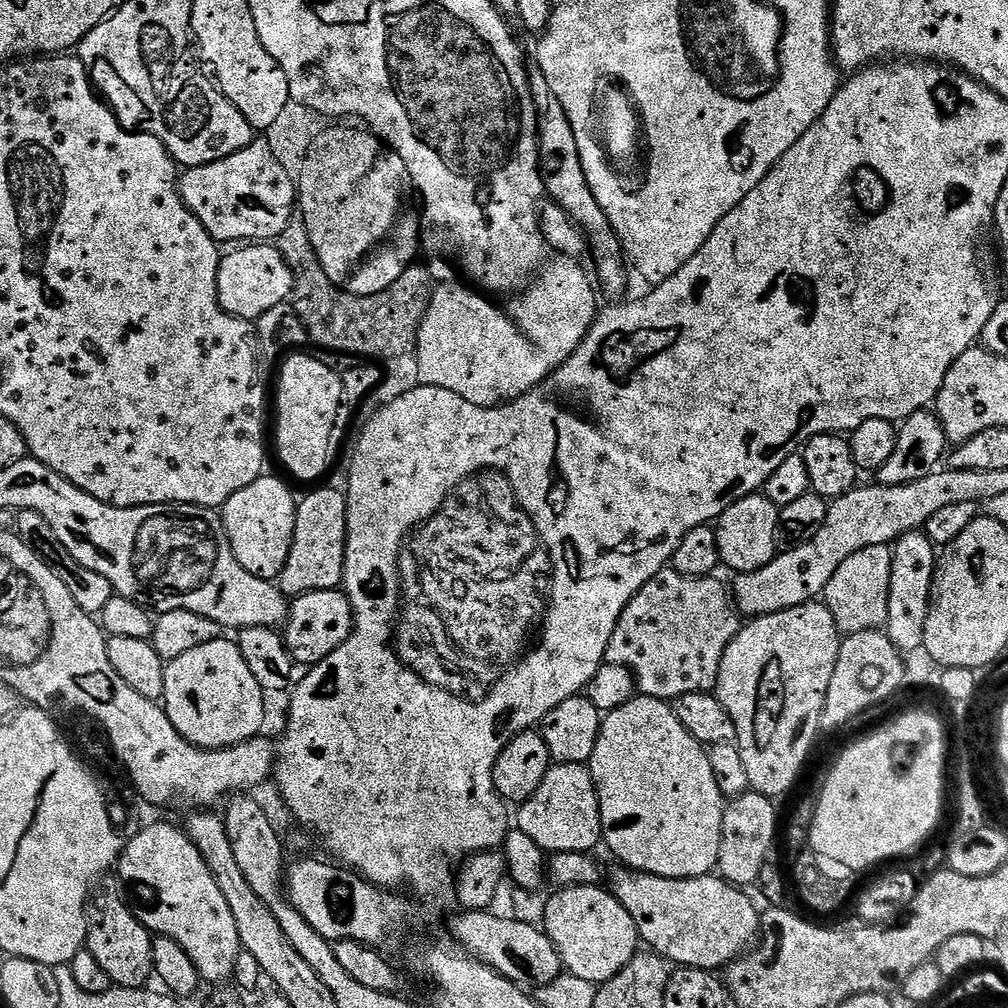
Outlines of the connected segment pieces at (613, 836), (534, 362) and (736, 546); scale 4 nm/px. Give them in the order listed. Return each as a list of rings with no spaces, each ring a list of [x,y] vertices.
[[[637,695],[635,698],[627,700],[622,706],[618,706],[618,710],[607,713],[600,722],[600,733],[598,742],[594,746],[590,767],[602,814],[602,840],[606,848],[608,844],[609,850],[620,859],[617,861],[621,865],[637,872],[649,872],[662,878],[678,878],[679,880],[709,875],[719,865],[720,847],[722,846],[722,818],[726,801],[718,790],[718,781],[714,779],[714,770],[710,770],[710,758],[705,745],[700,744],[690,734],[690,730],[686,730],[686,726],[682,726],[682,722],[678,722],[669,701]]]
[[[549,259],[547,263],[541,267],[538,275],[523,291],[513,295],[511,299],[509,299],[513,300],[510,301],[505,308],[495,308],[495,306],[488,301],[491,299],[489,299],[487,295],[481,294],[479,291],[473,290],[471,287],[465,286],[460,282],[444,282],[439,286],[433,287],[430,304],[426,310],[426,314],[422,318],[420,329],[418,330],[418,338],[416,339],[416,356],[418,362],[417,379],[422,382],[427,382],[427,385],[431,388],[450,390],[450,394],[458,394],[458,398],[466,398],[466,402],[474,402],[474,406],[494,408],[497,404],[509,404],[511,400],[517,400],[519,396],[526,394],[531,388],[537,388],[550,373],[555,372],[557,368],[561,368],[566,362],[566,358],[570,358],[570,354],[574,354],[574,350],[578,350],[578,346],[586,338],[590,326],[596,321],[596,313],[598,311],[596,296],[598,297],[598,292],[594,287],[593,277],[589,275],[589,273],[589,277],[584,273],[584,268],[580,265],[581,261],[579,259],[552,259]]]
[[[753,494],[734,502],[715,521],[718,550],[721,565],[733,568],[733,573],[762,570],[771,562],[778,551],[778,533],[780,531],[780,508],[765,494]]]

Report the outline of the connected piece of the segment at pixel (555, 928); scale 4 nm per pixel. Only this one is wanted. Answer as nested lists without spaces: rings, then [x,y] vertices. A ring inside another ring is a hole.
[[[574,886],[553,891],[548,896],[542,927],[550,942],[554,942],[566,972],[597,986],[613,980],[642,948],[630,910],[604,886]]]

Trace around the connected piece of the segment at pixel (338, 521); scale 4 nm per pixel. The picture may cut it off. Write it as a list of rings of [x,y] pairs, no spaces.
[[[316,488],[309,494],[305,500],[301,499],[296,506],[296,525],[294,526],[294,536],[292,538],[292,545],[290,546],[290,552],[286,558],[286,564],[282,570],[278,581],[278,587],[285,597],[295,598],[306,594],[307,592],[313,592],[314,590],[330,590],[331,588],[339,589],[344,583],[344,569],[342,567],[344,559],[346,558],[346,546],[348,545],[348,498],[343,491],[340,492],[336,488]]]

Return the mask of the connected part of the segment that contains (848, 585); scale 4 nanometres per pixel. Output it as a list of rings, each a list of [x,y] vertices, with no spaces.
[[[887,544],[860,550],[842,562],[834,578],[827,584],[824,603],[834,614],[841,633],[852,635],[875,631],[885,625],[888,614],[891,556],[892,548]]]

